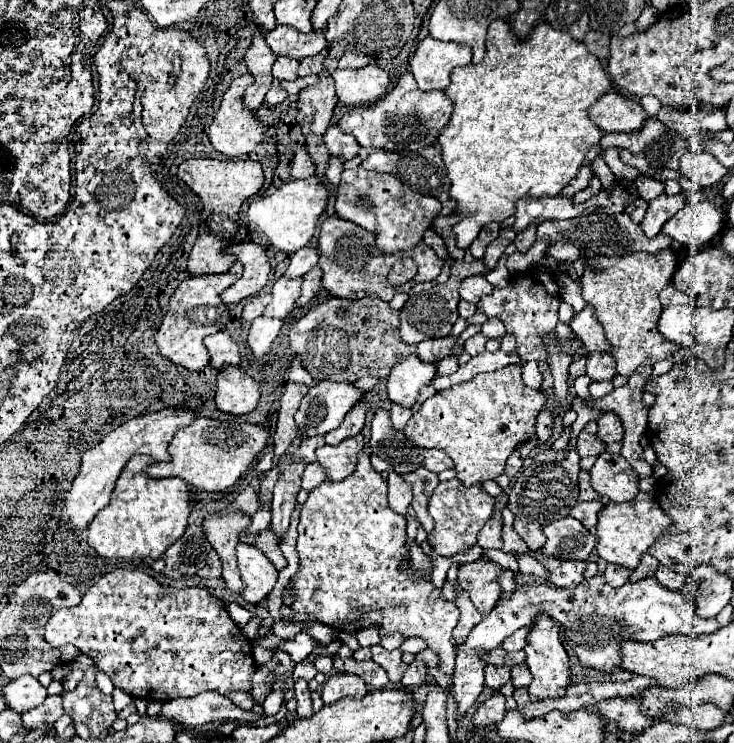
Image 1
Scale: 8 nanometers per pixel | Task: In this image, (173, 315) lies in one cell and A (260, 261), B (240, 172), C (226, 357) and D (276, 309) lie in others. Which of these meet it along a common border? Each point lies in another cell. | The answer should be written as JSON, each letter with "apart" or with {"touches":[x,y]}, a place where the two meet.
{"A":{"touches":[233,284]},"B":{"touches":[215,274]},"C":{"touches":[206,345]},"D":"apart"}

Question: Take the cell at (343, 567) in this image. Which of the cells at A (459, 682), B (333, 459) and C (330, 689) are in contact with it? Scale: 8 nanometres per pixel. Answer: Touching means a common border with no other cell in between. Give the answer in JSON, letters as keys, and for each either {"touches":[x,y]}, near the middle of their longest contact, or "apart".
{"A":{"touches":[454,659]},"B":{"touches":[350,473]},"C":"apart"}

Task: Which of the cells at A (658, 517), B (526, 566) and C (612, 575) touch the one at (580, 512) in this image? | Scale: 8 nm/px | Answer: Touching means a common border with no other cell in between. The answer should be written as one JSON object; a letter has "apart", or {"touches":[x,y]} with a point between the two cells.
{"A":{"touches":[598,515]},"B":"apart","C":"apart"}

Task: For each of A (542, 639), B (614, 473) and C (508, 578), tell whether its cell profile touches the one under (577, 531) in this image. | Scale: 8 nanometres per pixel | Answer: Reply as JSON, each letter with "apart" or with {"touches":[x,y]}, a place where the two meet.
{"A":"apart","B":"apart","C":"apart"}

